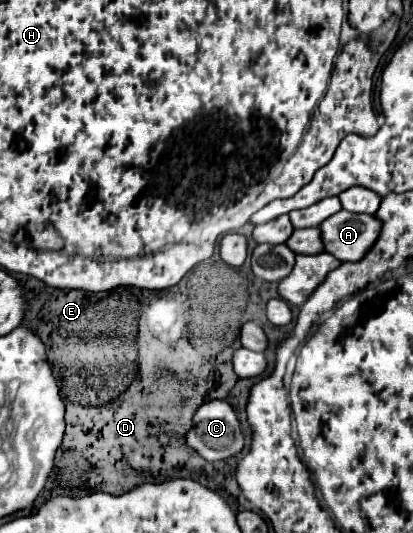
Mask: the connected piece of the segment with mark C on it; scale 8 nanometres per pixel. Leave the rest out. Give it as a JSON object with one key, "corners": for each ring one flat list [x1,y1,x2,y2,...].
{"corners":[[208,401,198,407,186,443,210,463,240,453,244,449,244,433,230,403]]}

